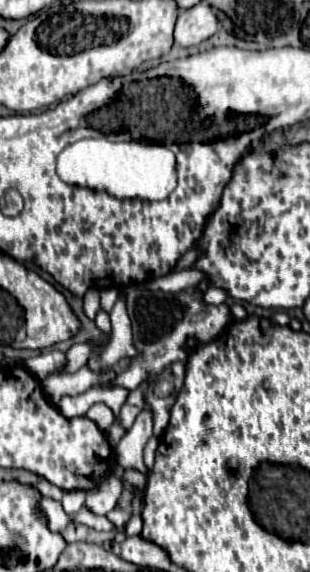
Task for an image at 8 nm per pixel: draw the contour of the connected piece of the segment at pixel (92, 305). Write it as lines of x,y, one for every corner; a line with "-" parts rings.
89,289
89,293
85,293
85,313
89,319
95,319
97,311
99,311
99,291

